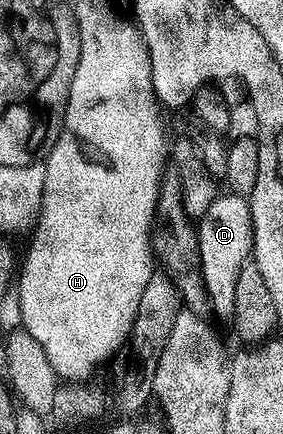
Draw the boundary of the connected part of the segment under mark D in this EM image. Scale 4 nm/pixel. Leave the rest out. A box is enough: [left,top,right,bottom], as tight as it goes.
[198,194,254,320]

